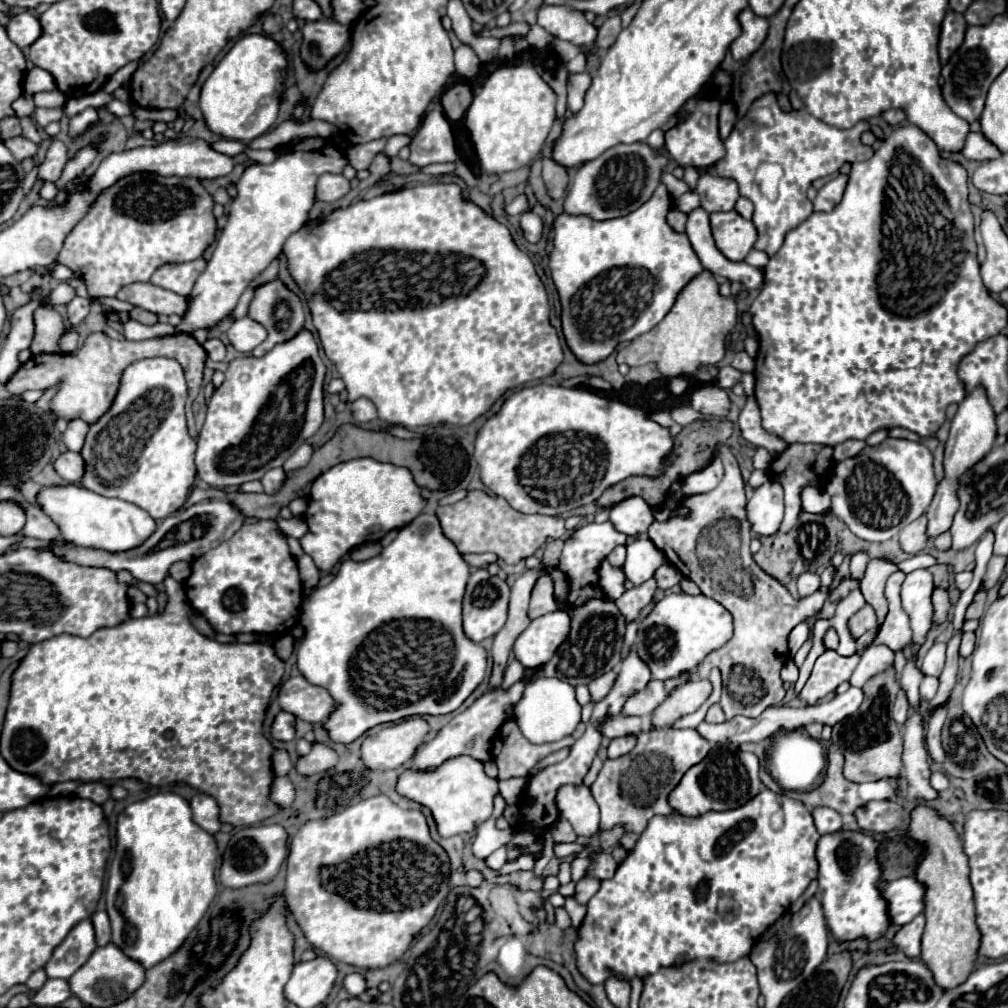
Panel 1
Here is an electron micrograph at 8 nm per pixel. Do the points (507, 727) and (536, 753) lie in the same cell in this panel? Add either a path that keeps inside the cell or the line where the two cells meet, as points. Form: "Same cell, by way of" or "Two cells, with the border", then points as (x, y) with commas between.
Same cell, by way of (515, 733), (530, 747)

